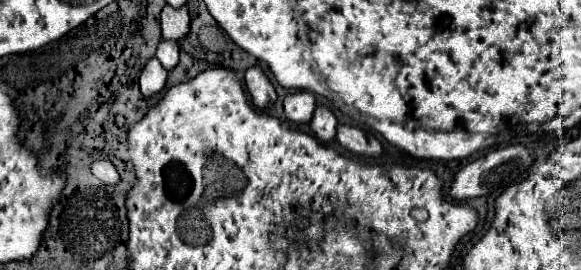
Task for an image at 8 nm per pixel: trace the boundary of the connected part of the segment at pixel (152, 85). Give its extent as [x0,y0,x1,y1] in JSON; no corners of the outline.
[140,57,168,99]

